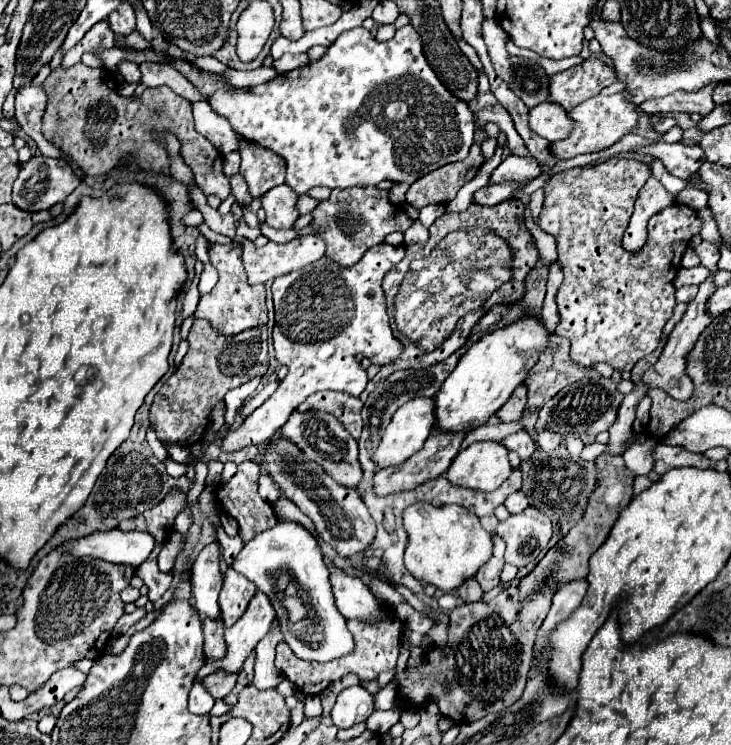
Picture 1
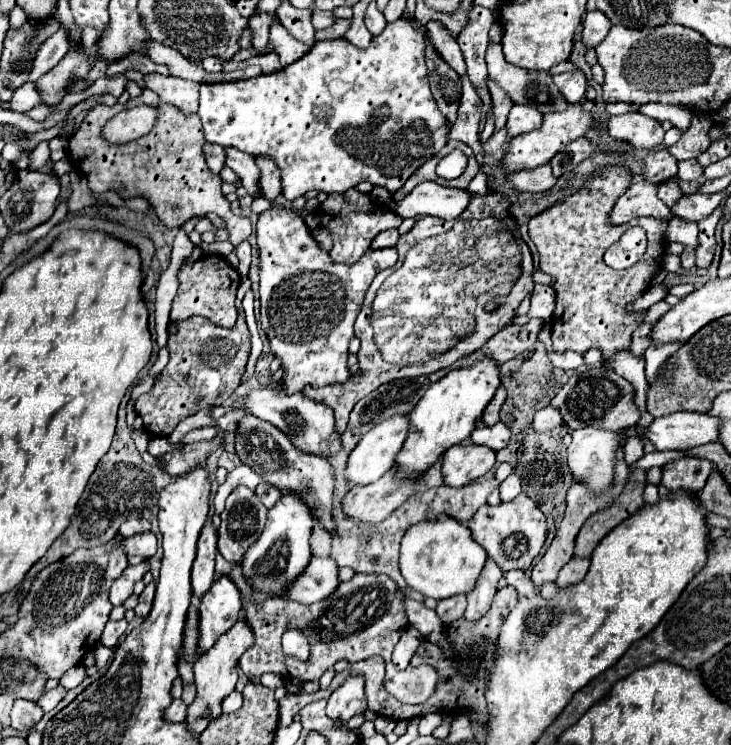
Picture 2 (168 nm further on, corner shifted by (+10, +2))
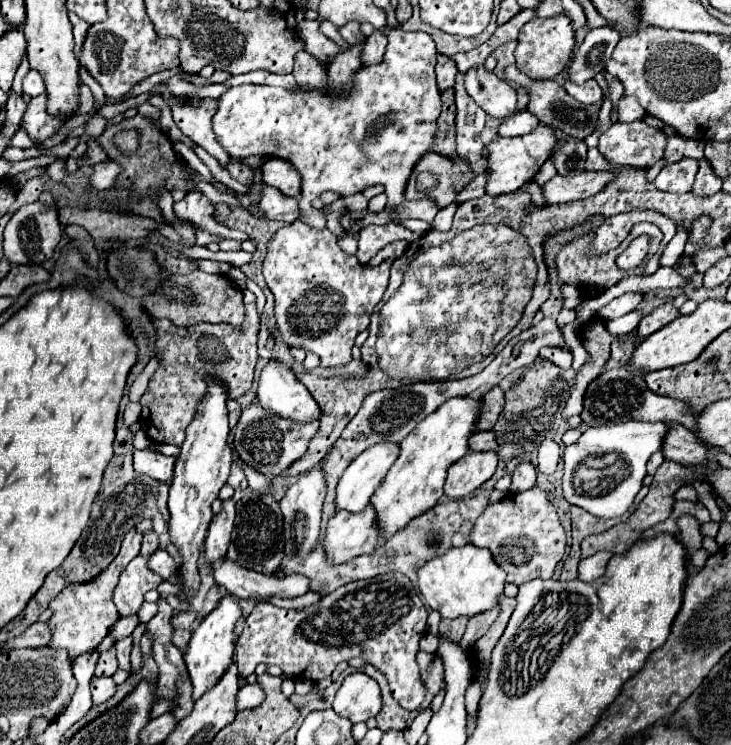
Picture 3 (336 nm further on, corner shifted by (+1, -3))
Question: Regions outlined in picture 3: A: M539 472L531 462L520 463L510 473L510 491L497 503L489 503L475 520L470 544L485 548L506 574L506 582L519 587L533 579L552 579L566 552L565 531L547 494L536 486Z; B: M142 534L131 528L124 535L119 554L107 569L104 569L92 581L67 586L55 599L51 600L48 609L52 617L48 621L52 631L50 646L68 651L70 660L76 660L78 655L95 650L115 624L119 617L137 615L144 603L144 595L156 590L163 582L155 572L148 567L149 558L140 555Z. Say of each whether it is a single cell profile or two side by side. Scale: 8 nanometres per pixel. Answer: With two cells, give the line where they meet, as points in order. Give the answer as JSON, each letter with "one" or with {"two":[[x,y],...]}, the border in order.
{"A":{"two":[[536,486],[521,492],[510,490]]},"B":{"two":[[139,554],[122,570],[117,584],[112,590],[112,603],[120,616]]}}

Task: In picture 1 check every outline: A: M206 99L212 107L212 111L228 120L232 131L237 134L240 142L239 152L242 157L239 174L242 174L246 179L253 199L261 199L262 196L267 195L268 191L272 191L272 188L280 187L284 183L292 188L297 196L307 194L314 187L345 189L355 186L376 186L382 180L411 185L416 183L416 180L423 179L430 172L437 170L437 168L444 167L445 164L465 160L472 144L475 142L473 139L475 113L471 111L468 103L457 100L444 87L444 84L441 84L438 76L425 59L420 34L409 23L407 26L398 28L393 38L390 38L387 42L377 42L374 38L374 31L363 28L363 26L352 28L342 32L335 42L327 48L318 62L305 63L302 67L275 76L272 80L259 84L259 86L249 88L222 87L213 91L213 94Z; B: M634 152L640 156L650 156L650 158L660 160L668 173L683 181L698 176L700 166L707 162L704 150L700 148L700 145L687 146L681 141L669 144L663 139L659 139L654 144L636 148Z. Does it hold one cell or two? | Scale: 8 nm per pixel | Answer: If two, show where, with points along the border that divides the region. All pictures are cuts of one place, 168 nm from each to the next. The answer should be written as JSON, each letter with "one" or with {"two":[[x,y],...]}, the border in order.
{"A":{"two":[[237,136],[239,135],[248,142],[273,151],[281,158],[285,164],[285,182]]},"B":"one"}

